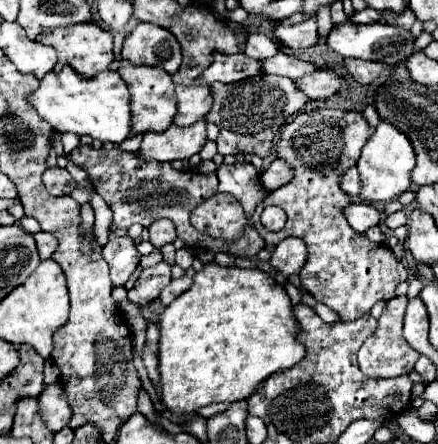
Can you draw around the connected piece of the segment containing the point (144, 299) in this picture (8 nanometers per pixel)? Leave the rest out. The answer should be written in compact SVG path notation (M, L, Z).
M162 260L160 264L142 270L142 274L140 274L140 278L136 280L134 288L128 292L128 300L134 302L134 304L138 304L138 306L144 306L144 304L148 304L150 300L158 298L158 294L162 292L162 288L168 286L170 280L172 280L170 268L172 268L172 266Z

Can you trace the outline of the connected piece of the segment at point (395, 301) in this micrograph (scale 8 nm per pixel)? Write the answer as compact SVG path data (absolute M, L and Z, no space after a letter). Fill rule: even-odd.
M398 296L388 300L384 314L378 318L378 328L358 350L357 358L360 370L368 374L368 378L394 378L414 370L414 362L418 360L418 352L404 340L402 336L402 318L406 310L406 296Z

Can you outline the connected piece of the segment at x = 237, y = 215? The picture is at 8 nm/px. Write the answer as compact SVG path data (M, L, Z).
M218 193L206 198L190 216L192 224L204 234L213 238L235 241L242 226L248 222L244 218L240 202L227 193Z

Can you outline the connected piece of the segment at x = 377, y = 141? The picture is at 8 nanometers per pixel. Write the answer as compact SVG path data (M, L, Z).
M382 122L376 126L376 132L368 138L366 146L362 148L360 160L358 160L358 172L362 178L362 200L368 202L388 202L398 198L402 192L410 188L410 170L414 170L414 148L410 146L410 138L402 134L396 126L390 126L390 122Z

